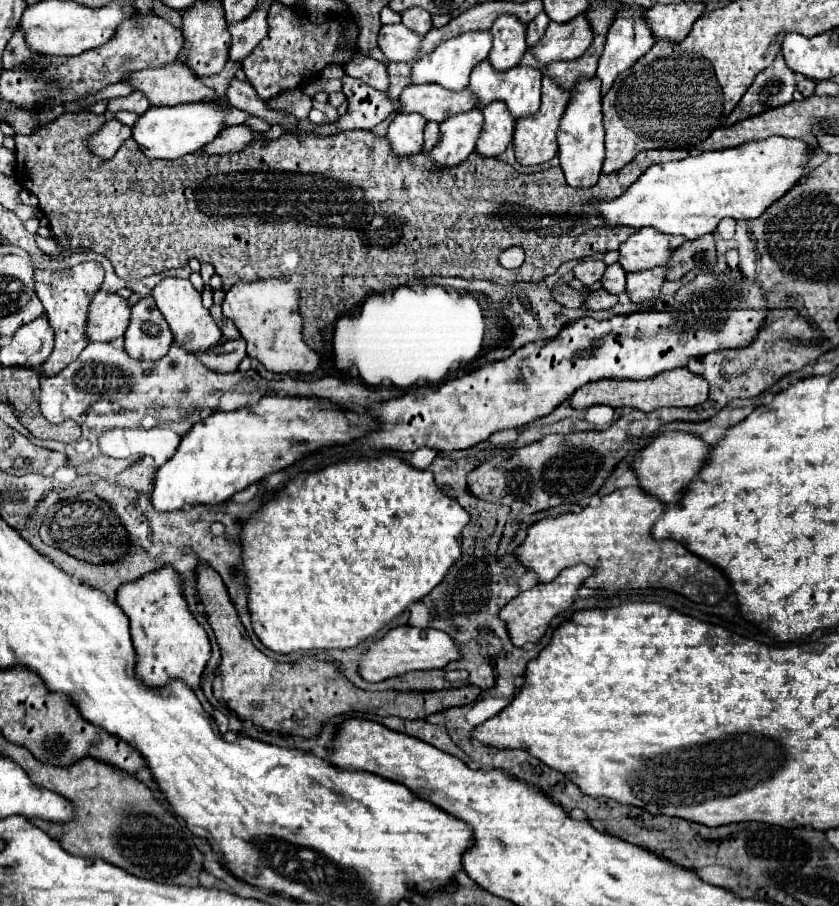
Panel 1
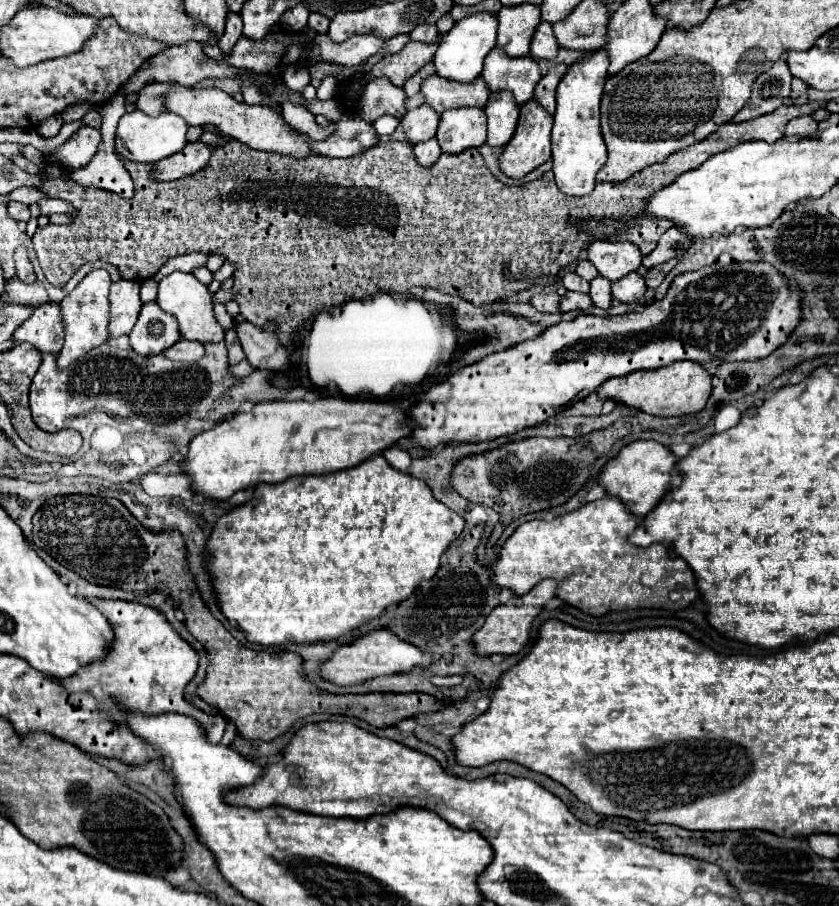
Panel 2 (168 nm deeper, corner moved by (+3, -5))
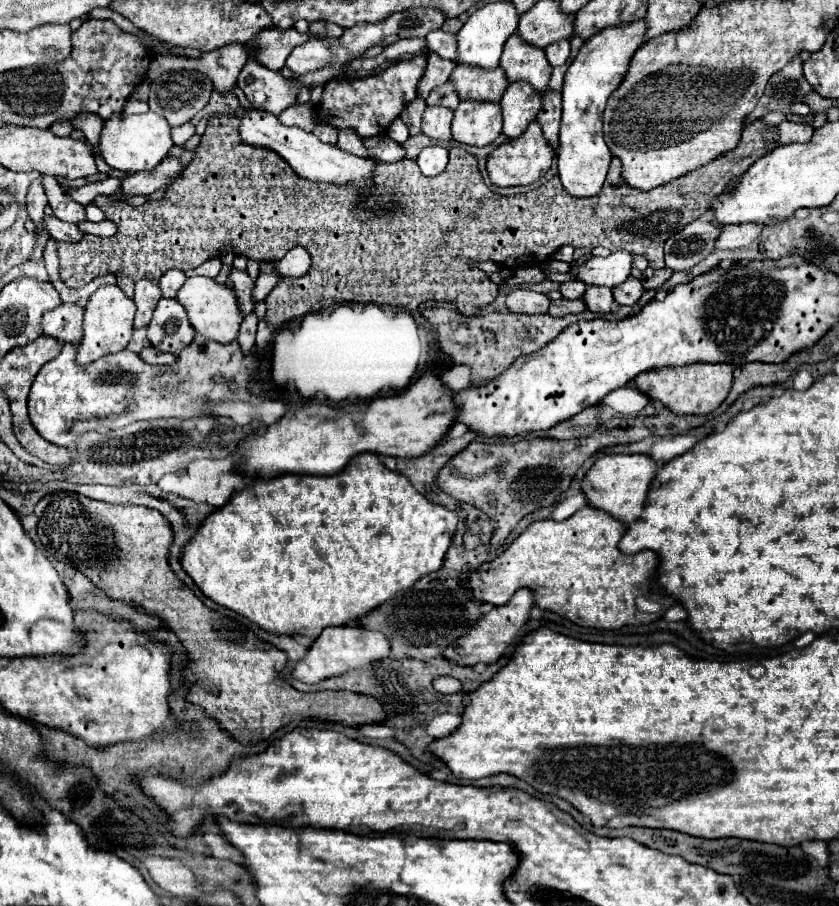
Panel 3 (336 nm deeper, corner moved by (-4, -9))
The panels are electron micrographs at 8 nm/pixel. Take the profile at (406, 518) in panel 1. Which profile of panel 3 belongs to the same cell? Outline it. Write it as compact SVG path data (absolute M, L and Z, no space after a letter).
M360 454L356 456L340 474L334 476L302 476L302 474L290 474L290 476L278 476L274 480L254 480L250 486L246 486L242 492L236 492L232 496L230 504L224 508L218 508L208 516L200 530L192 536L192 540L186 544L182 552L182 568L190 574L190 578L196 582L196 586L216 604L234 610L236 614L248 618L250 622L258 624L264 632L276 634L276 636L294 636L304 634L310 638L318 638L320 632L328 626L344 626L348 622L358 620L358 616L364 616L384 604L384 600L394 598L400 592L406 592L412 588L416 580L420 580L426 574L432 574L440 570L444 562L444 554L454 538L458 526L458 516L444 506L438 506L430 500L426 500L406 476L388 470L376 454Z

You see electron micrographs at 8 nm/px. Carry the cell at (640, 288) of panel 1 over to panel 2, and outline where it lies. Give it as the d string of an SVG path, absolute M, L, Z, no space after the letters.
M631 272L629 276L623 276L621 280L613 282L613 286L611 286L611 294L619 302L635 302L645 294L645 290L647 290L645 278L635 272Z

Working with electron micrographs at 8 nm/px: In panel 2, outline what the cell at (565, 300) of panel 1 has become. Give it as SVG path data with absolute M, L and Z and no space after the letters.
M551 292L551 294L535 294L529 302L531 302L539 312L559 312L559 310L557 310L557 302L559 302L557 292Z

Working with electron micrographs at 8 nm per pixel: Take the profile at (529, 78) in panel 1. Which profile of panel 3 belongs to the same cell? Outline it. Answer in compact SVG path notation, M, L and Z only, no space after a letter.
M518 34L510 36L504 44L500 68L506 72L508 82L528 82L538 92L548 88L552 74L546 54L536 46L528 46Z

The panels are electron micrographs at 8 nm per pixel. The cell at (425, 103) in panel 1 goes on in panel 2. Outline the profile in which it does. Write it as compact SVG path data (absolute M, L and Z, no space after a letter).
M433 74L421 86L421 94L427 98L427 104L431 108L435 108L439 114L443 114L449 108L463 108L463 106L483 108L489 100L491 92L481 76L469 84L463 84L463 82L445 80L445 78Z

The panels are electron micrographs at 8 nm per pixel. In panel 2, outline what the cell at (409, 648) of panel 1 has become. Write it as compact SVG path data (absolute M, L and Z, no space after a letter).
M373 630L367 632L359 638L355 638L351 644L339 646L325 662L321 664L319 676L327 682L339 684L339 686L349 686L349 684L359 684L377 676L387 676L395 672L407 672L413 666L429 666L431 656L427 652L421 652L419 648L413 648L409 644L403 644L403 640L397 640L393 632L389 630Z

